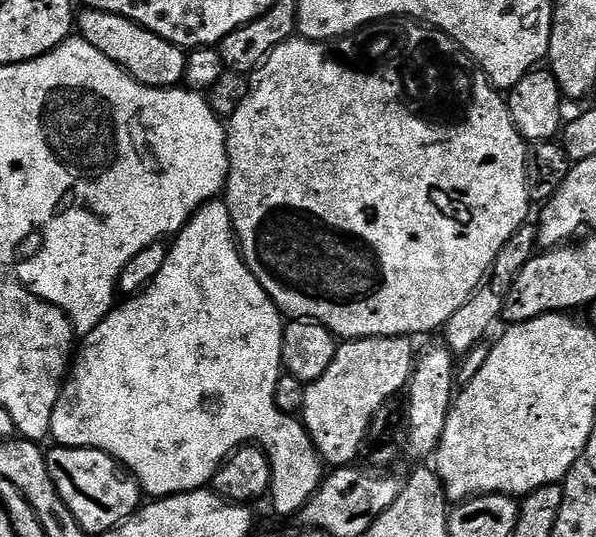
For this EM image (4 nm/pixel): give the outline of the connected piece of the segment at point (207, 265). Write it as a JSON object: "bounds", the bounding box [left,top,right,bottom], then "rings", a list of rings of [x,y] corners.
{"bounds":[50,202,325,515],"rings":[[[226,202],[204,203],[184,224],[183,230],[174,236],[165,257],[165,265],[161,265],[161,273],[157,273],[151,284],[138,295],[124,298],[122,302],[112,307],[110,313],[82,340],[83,348],[80,351],[78,348],[74,356],[63,385],[63,392],[60,393],[57,405],[53,409],[50,438],[55,439],[54,442],[60,447],[88,447],[113,456],[115,462],[134,475],[140,488],[146,494],[148,491],[151,494],[148,496],[151,497],[180,495],[186,491],[206,488],[231,452],[244,445],[258,445],[263,448],[271,462],[269,499],[275,502],[275,507],[281,514],[291,515],[294,511],[296,514],[323,484],[325,464],[302,422],[296,416],[281,413],[281,409],[277,409],[273,401],[273,389],[277,389],[277,381],[284,370],[284,326],[285,319],[278,305],[269,297],[269,293],[265,293],[265,289],[259,284],[257,277],[253,277],[253,273],[247,268],[247,262],[243,260],[243,252],[239,250],[235,238],[235,228],[231,225],[231,210]]]}

